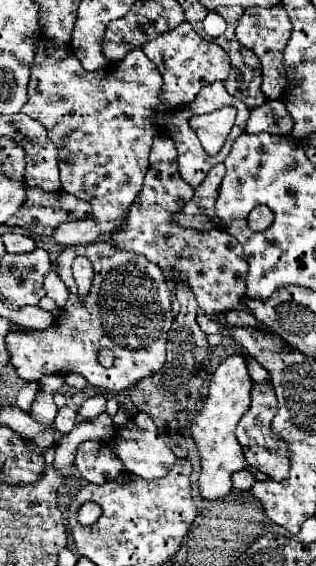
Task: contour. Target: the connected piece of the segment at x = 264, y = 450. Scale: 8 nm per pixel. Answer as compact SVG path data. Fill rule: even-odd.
M254 384L252 392L250 392L252 404L248 408L248 412L244 414L244 418L240 418L240 424L236 426L236 438L240 442L240 446L244 448L244 458L250 466L258 468L260 472L268 474L274 480L284 480L288 476L288 448L286 444L276 438L276 434L270 428L270 422L274 418L274 414L278 412L276 408L276 396L274 396L274 388L270 384Z

